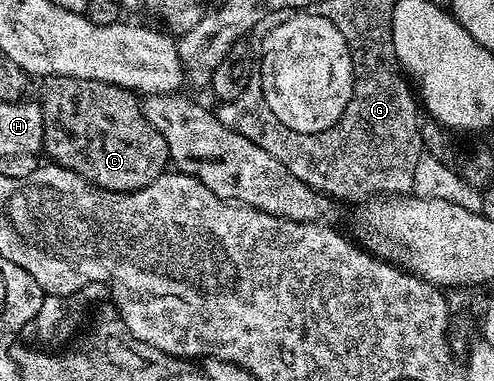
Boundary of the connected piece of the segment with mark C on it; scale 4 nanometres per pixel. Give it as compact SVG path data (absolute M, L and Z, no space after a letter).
M45 76L42 77L43 91L37 95L37 103L43 108L43 152L46 153L54 163L73 170L81 178L85 178L89 183L96 184L99 188L104 188L110 192L136 192L145 186L149 186L153 181L168 171L171 155L165 146L165 138L161 138L161 134L154 126L147 121L141 107L141 100L136 93L130 88L122 88L121 86L113 86L109 82L97 82L89 78L65 78L64 76Z

